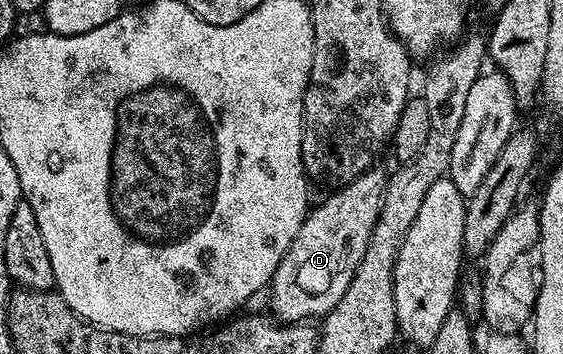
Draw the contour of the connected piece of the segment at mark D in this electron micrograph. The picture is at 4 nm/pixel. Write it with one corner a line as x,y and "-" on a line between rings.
379,168
366,170
359,177
350,179
336,194
331,194
320,206
312,205
307,211
307,219
301,224
293,244
285,252
281,264
277,264
277,272
273,272
269,283
271,293
270,313
280,323
306,323
308,320
322,319
345,296
349,284
365,256
365,248
369,248
369,240
373,236
373,228
379,219
381,204
385,196
388,175
382,174

